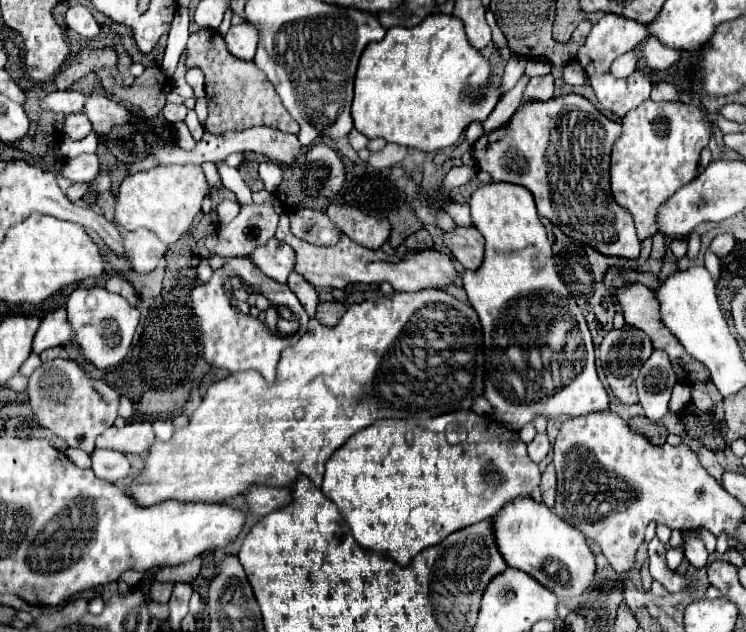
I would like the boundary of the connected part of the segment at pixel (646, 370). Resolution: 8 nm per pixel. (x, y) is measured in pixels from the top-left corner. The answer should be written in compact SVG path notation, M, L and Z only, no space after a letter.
M653 350L651 358L641 366L637 388L639 388L639 404L643 406L647 418L661 420L669 412L669 396L677 378L673 374L671 362L667 354L661 350Z

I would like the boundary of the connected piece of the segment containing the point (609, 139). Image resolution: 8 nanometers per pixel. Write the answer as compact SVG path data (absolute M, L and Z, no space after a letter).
M565 94L551 98L547 102L527 100L519 104L515 114L507 124L493 132L485 132L473 146L473 158L479 170L489 172L495 182L511 182L525 186L537 204L541 216L551 220L567 236L593 246L601 254L637 258L639 256L639 238L635 234L633 218L619 206L611 194L609 166L611 166L611 148L621 134L621 124L603 116L587 98L577 94Z

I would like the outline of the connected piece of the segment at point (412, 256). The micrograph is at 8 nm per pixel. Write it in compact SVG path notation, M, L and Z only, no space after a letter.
M281 214L275 238L281 242L287 242L295 250L297 254L295 272L299 272L313 286L345 288L347 284L355 284L355 282L365 282L365 284L389 282L395 292L419 292L427 288L447 290L455 284L455 278L459 276L451 254L439 252L435 248L407 252L405 256L399 258L399 256L389 256L383 250L367 250L347 236L341 236L341 240L335 246L315 246L315 244L303 242L291 234L287 214Z

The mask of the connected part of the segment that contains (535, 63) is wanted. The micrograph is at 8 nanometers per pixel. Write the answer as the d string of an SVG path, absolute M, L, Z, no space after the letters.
M529 60L524 74L529 77L544 76L551 72L552 65L545 60Z

